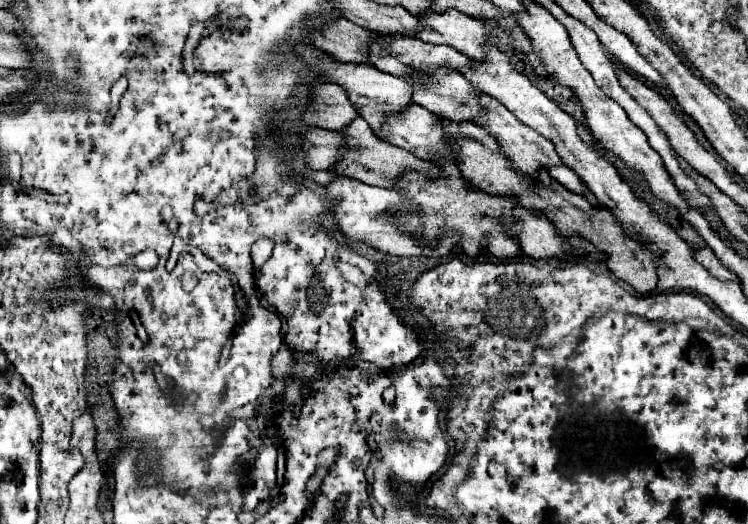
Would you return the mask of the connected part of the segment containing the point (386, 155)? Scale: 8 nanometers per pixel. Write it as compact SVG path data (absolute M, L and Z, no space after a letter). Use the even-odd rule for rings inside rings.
M356 118L348 128L342 130L346 134L346 142L348 146L348 154L342 156L342 160L338 162L338 166L334 168L336 174L348 176L348 178L356 178L364 184L372 184L372 186L382 186L382 188L396 188L396 182L402 174L406 174L408 170L420 170L424 172L430 180L436 180L442 176L442 170L438 170L436 166L432 166L430 162L424 162L420 158L416 158L412 152L408 150L400 150L388 142L382 142L380 138L376 138L368 126L368 122L364 122L364 118Z

